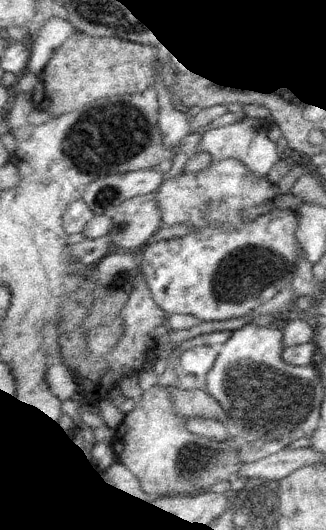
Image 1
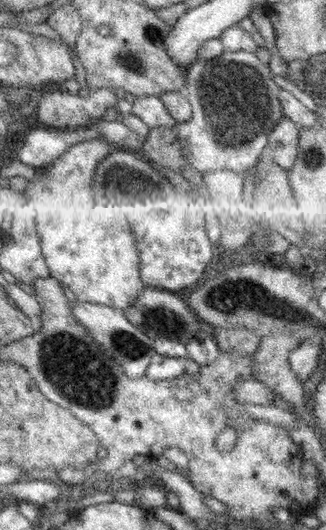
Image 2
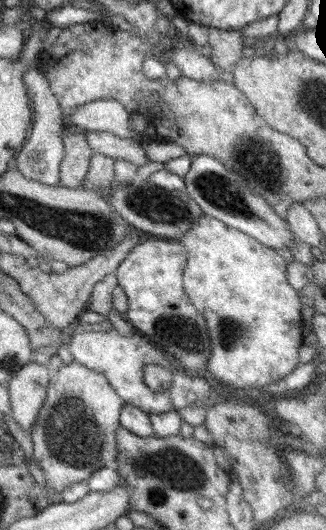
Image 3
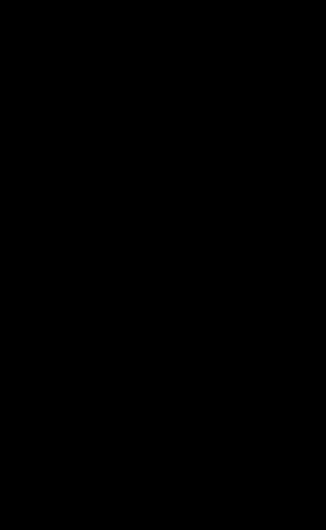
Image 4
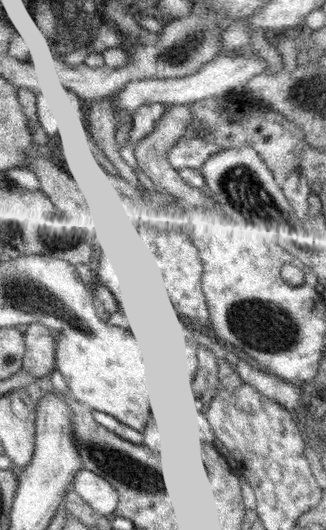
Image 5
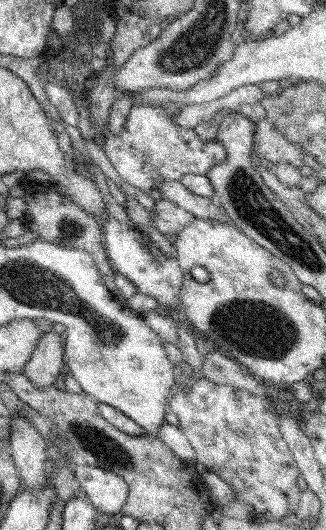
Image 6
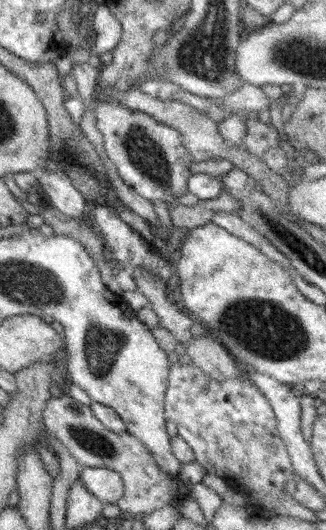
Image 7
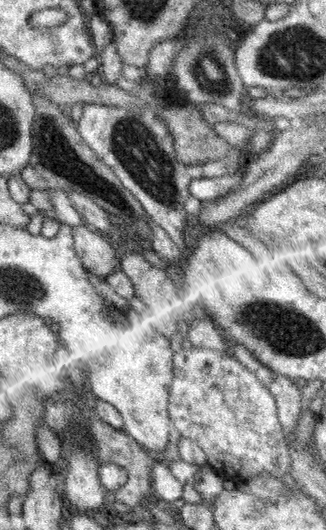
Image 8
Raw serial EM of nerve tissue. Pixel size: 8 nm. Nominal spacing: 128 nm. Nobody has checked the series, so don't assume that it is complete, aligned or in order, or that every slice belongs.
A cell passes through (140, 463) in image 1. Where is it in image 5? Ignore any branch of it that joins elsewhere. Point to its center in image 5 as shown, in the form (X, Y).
(0, 355)

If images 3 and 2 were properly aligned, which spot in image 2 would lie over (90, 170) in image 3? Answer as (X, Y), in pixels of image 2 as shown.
(245, 358)

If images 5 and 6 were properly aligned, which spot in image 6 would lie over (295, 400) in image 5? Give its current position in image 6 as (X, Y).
(279, 403)

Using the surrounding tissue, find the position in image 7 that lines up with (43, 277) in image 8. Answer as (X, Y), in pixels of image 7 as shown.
(49, 274)

